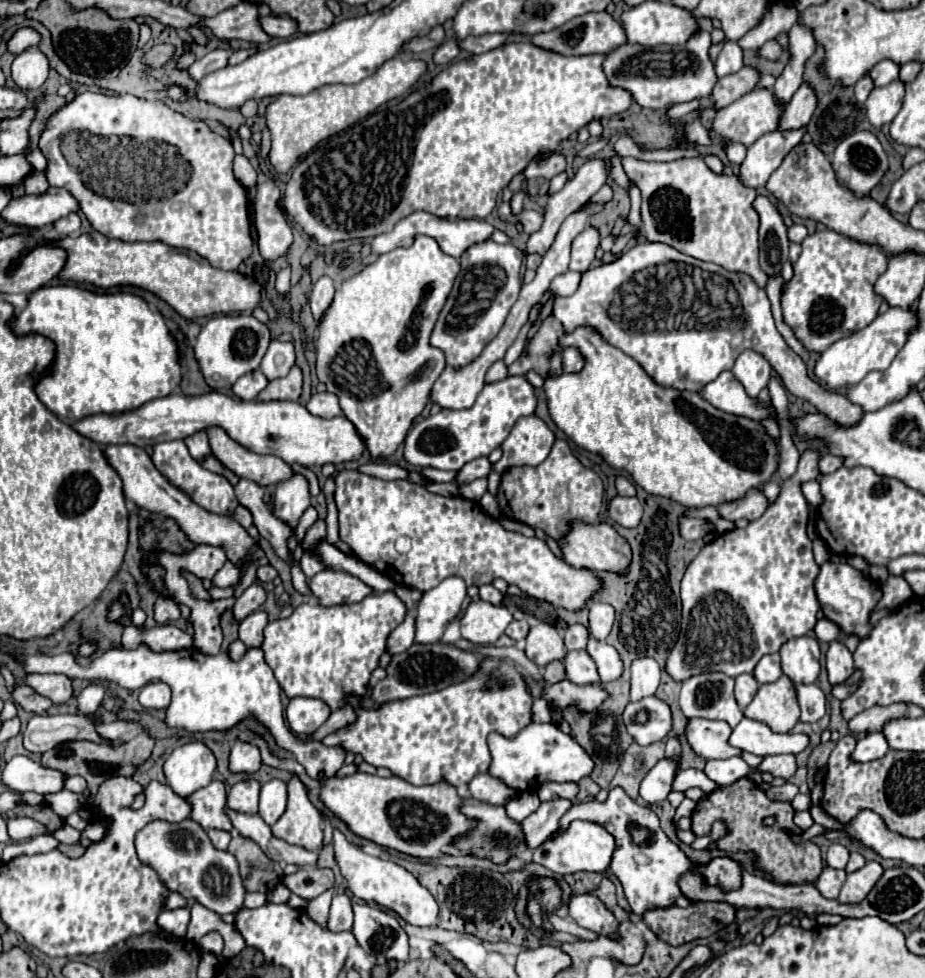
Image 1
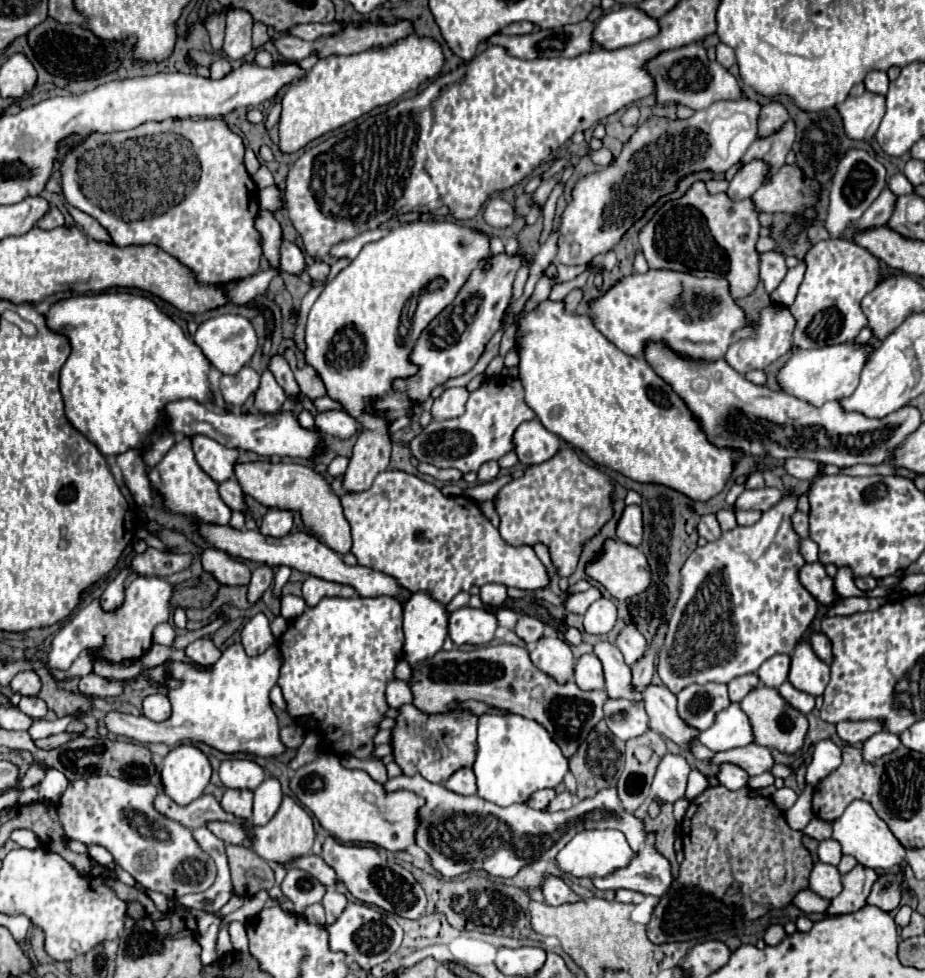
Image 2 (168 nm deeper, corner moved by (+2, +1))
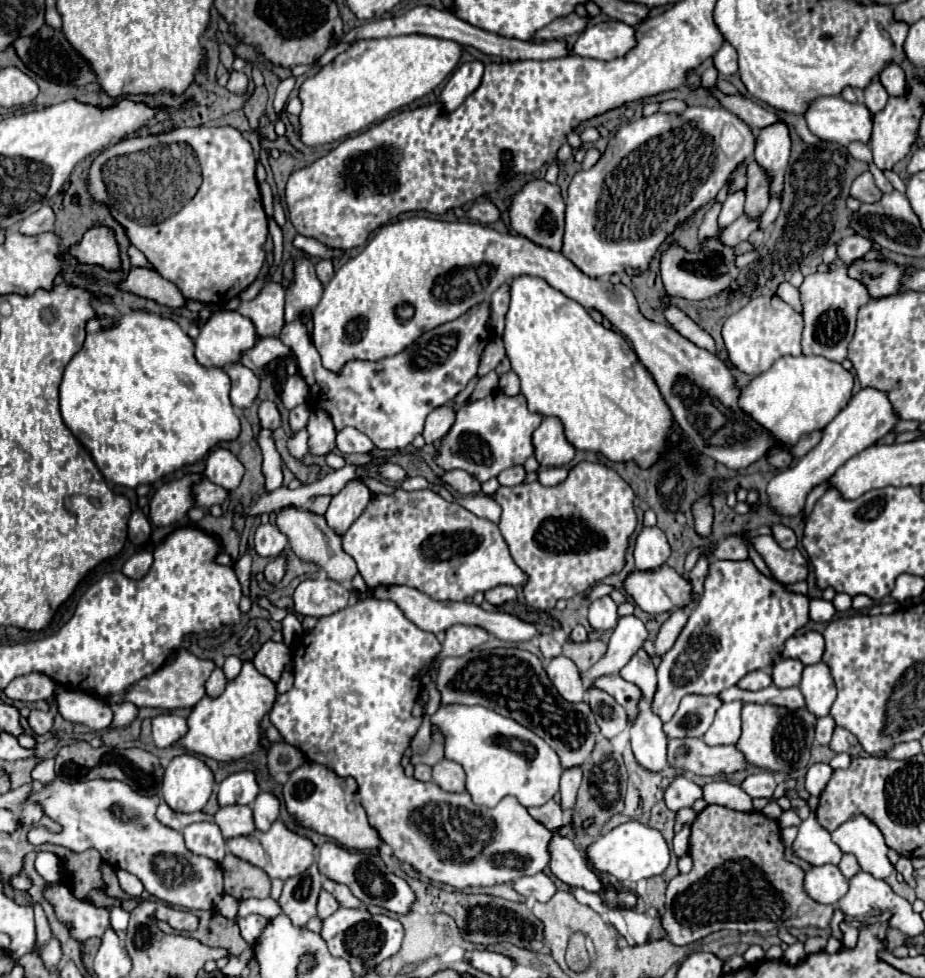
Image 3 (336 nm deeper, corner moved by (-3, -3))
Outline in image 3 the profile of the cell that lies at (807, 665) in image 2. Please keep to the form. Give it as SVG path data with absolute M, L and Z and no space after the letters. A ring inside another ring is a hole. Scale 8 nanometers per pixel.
M823 662L805 666L803 680L799 684L805 696L805 708L817 718L827 716L835 702L835 686L829 668Z

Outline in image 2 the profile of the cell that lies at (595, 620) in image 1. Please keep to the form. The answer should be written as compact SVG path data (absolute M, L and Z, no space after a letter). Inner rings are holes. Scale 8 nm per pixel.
M606 598L596 600L584 614L584 630L588 634L608 634L614 628L614 622L616 606Z

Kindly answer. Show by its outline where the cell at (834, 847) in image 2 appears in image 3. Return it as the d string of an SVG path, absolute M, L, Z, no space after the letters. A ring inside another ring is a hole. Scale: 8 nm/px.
M813 812L807 820L801 822L797 838L793 842L793 852L811 866L839 864L843 856L839 846L831 840L831 834L817 822Z

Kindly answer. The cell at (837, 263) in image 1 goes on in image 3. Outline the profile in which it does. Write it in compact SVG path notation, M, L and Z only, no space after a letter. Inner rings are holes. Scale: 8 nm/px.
M835 260L827 274L811 274L803 280L801 288L803 302L803 354L805 356L823 356L833 362L843 362L847 358L847 346L855 332L857 310L869 302L865 286L847 276L847 266Z

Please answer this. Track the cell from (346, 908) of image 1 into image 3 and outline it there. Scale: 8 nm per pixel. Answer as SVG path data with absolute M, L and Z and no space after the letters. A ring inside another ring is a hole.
M321 890L319 902L317 902L317 916L319 916L319 918L327 918L327 916L331 916L337 908L339 908L339 902L337 902L327 890Z

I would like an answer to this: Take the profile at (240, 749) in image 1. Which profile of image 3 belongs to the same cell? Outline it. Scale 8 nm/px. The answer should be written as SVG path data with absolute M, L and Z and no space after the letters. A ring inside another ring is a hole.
M235 772L219 784L217 802L221 808L231 806L231 804L247 806L257 798L257 794L259 794L259 786L255 782L255 774L253 772Z

